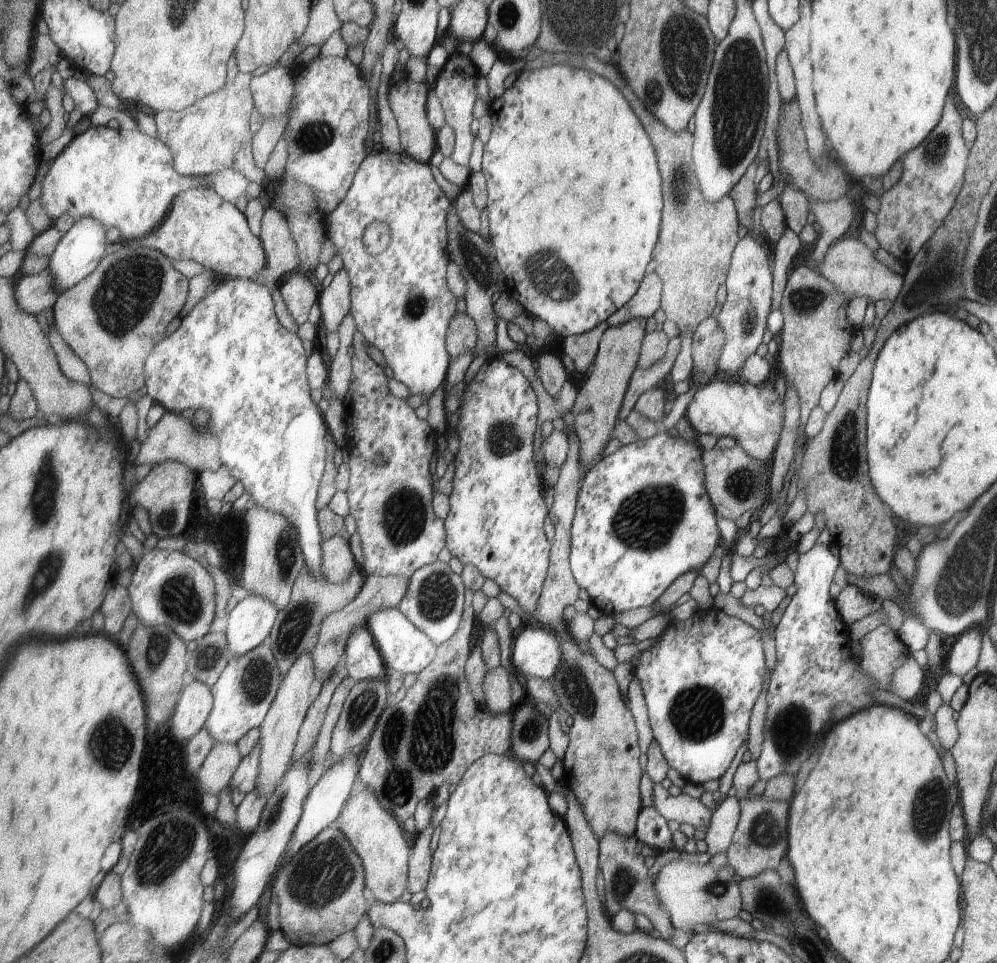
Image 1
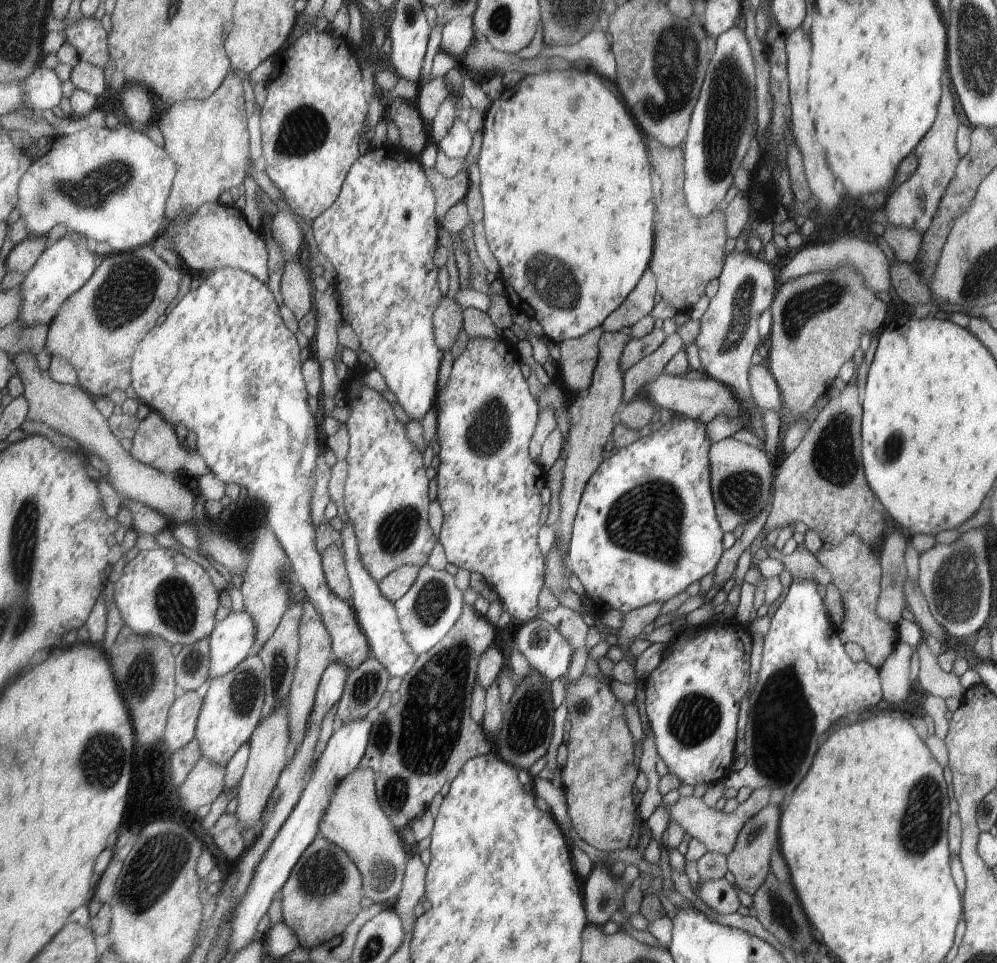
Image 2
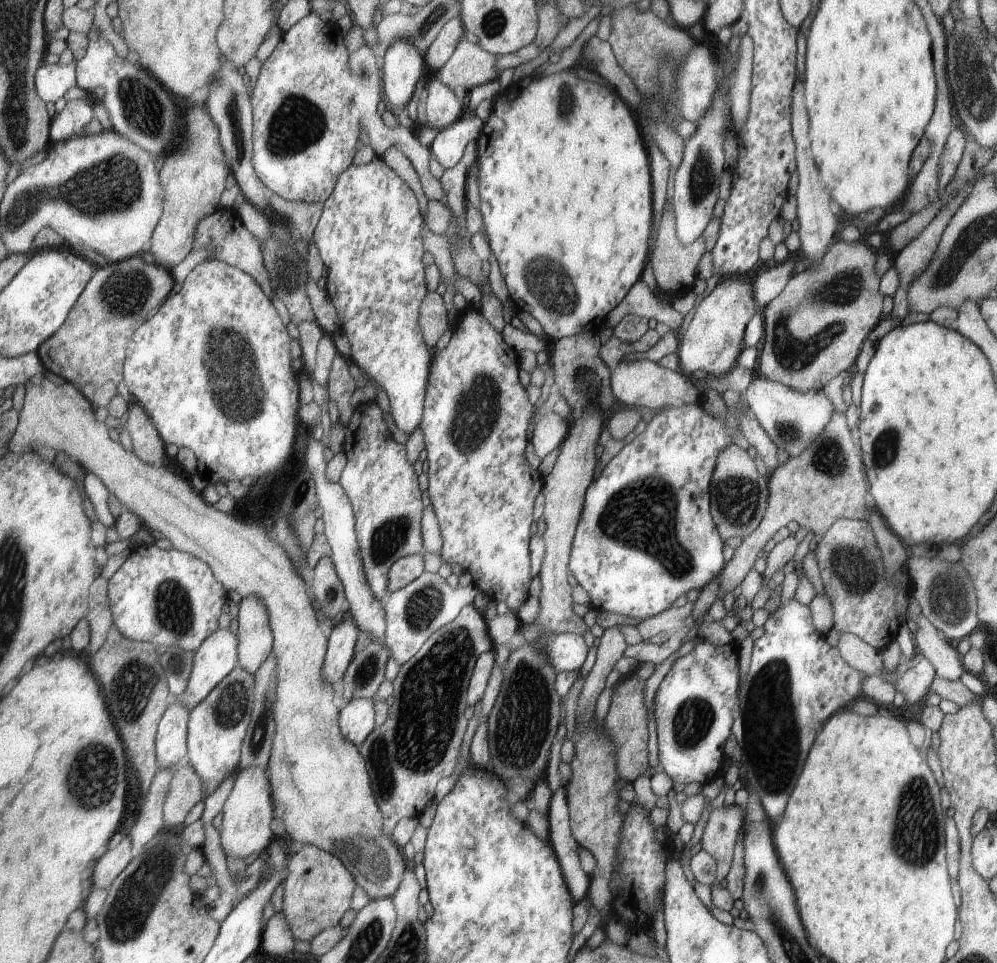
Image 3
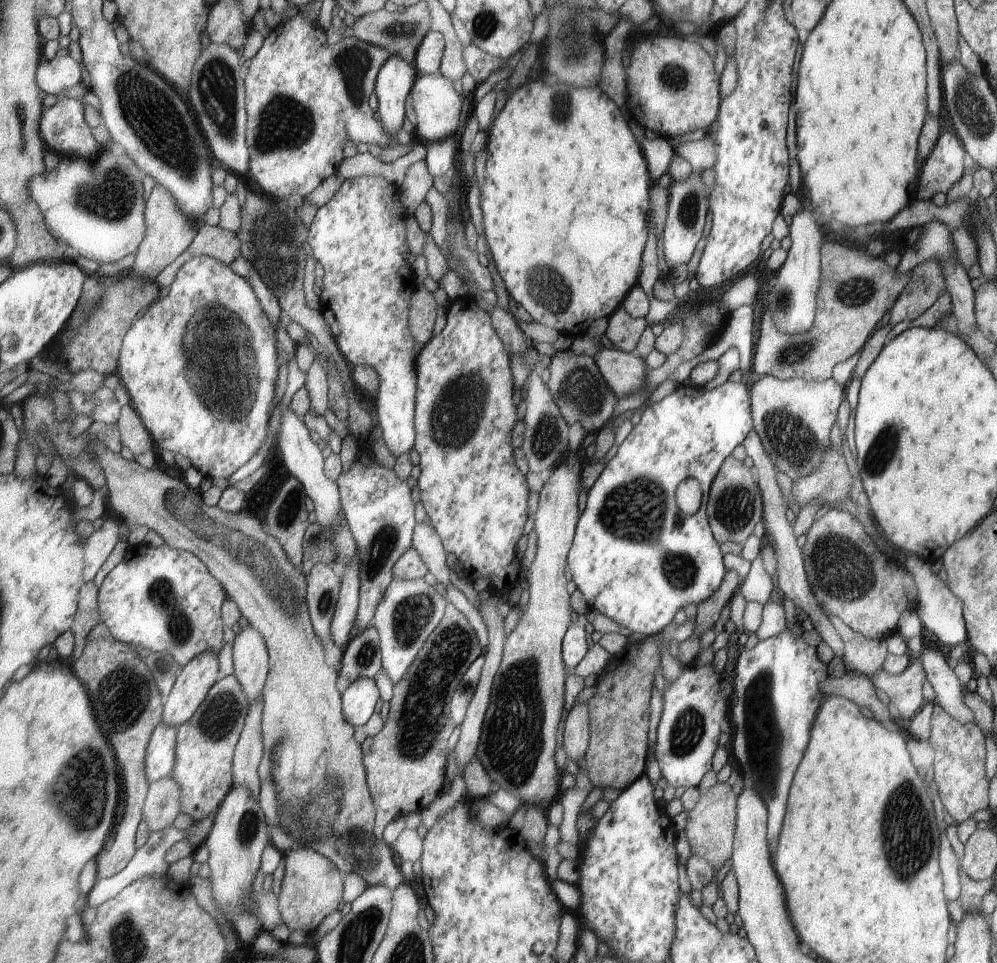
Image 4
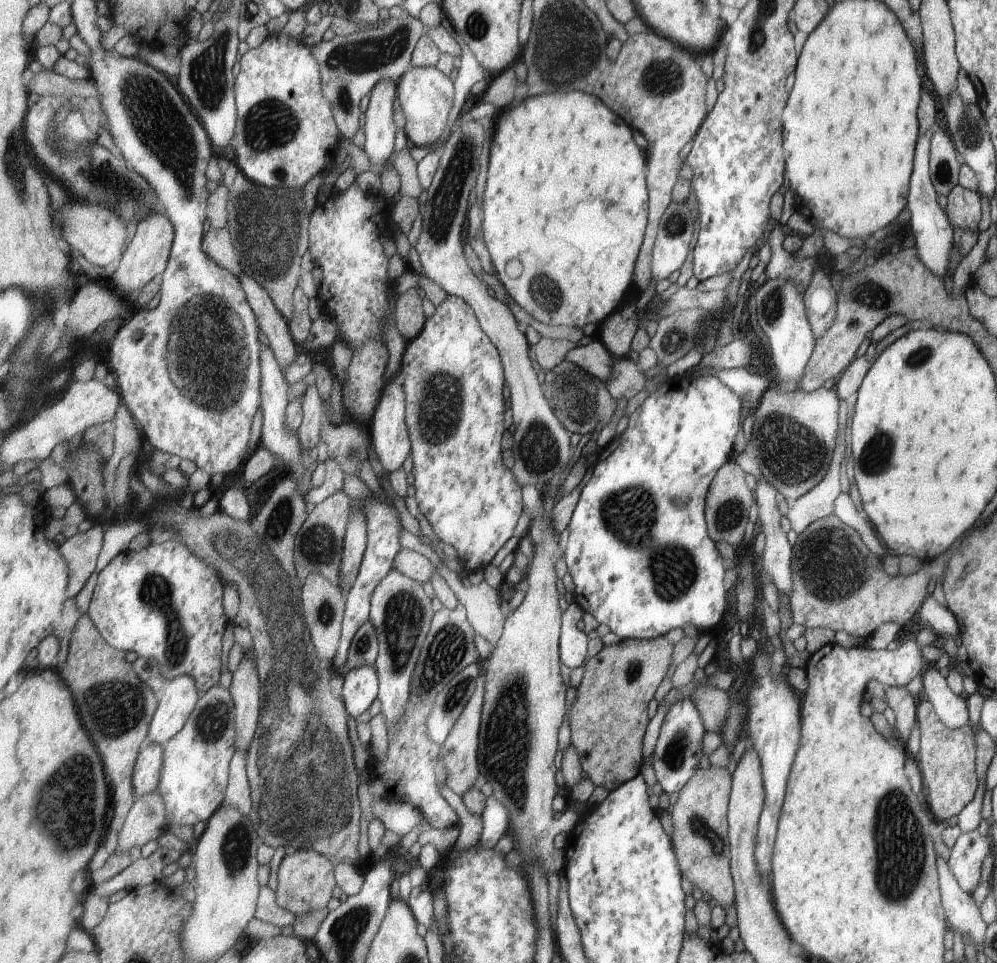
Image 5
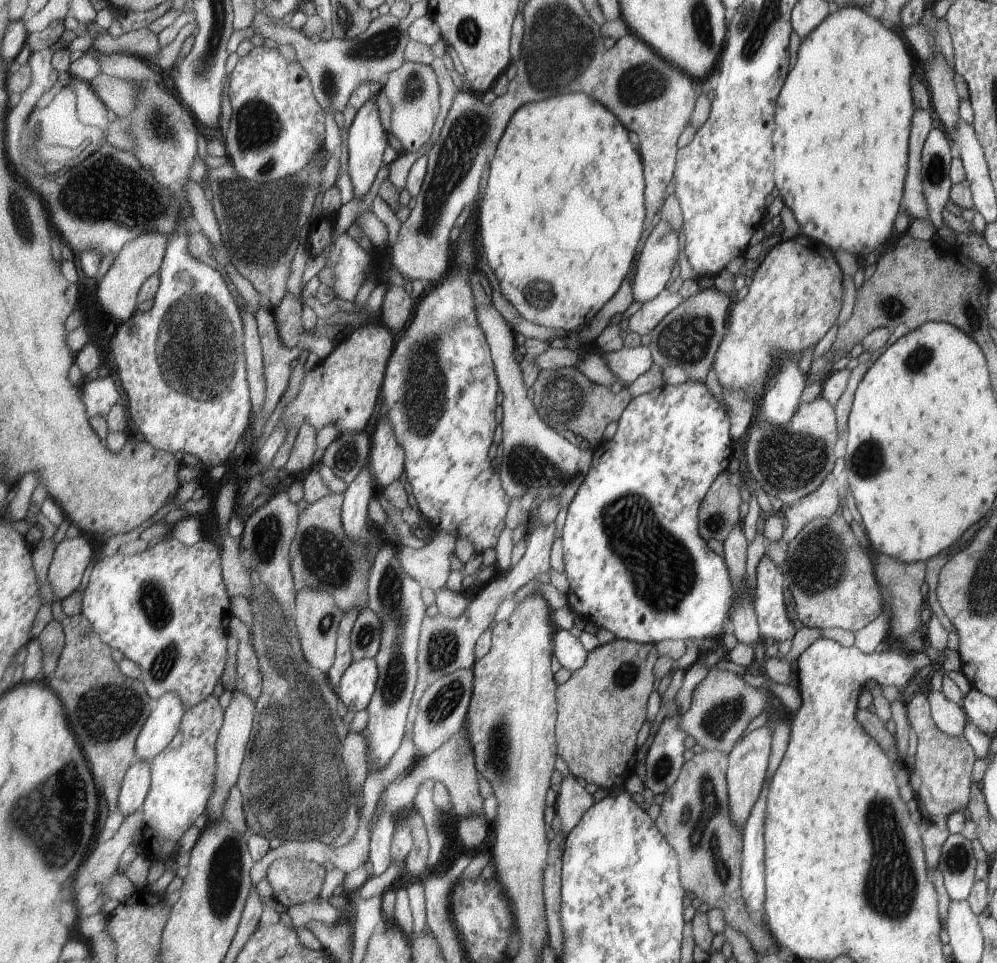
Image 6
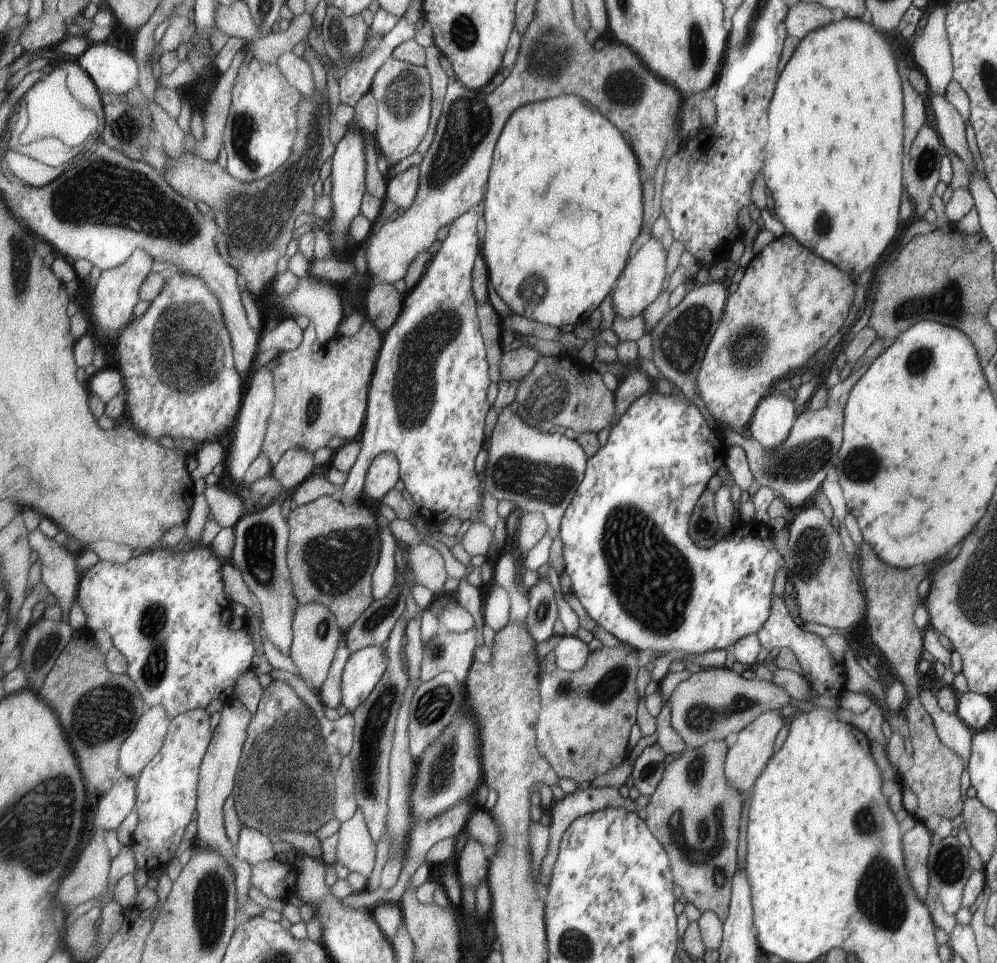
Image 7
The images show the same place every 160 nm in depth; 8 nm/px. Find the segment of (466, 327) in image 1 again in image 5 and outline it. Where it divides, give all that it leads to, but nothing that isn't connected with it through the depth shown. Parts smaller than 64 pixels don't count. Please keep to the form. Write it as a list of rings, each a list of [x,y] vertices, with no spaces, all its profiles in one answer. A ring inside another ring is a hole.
[[[409,288],[398,296],[395,301],[395,321],[396,328],[407,341],[421,334],[426,318],[419,290]]]

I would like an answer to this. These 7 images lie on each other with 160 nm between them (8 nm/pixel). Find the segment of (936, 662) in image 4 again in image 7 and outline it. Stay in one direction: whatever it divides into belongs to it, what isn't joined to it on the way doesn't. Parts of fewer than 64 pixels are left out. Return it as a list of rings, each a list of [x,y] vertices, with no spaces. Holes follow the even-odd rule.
[[[922,688],[920,697],[925,708],[928,708],[929,716],[933,717],[936,736],[947,748],[955,751],[966,765],[970,755],[970,740],[973,730],[955,712],[943,712],[937,704],[936,696],[929,689]]]

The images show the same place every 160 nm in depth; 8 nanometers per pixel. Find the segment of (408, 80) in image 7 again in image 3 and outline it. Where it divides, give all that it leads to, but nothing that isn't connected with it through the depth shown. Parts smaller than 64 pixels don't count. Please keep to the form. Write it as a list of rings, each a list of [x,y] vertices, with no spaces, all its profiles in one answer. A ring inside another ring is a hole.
[[[436,76],[431,77],[428,86],[426,125],[441,131],[458,121],[463,114],[463,102],[449,85],[443,84]]]

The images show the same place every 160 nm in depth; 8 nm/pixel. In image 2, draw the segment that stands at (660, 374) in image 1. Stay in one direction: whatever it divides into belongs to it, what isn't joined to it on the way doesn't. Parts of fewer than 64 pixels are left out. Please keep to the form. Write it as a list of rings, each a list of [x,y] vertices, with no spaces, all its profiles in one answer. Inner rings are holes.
[[[677,332],[665,337],[665,340],[651,354],[633,363],[624,370],[624,401],[625,405],[639,392],[642,385],[652,381],[673,355],[684,347],[684,341]]]

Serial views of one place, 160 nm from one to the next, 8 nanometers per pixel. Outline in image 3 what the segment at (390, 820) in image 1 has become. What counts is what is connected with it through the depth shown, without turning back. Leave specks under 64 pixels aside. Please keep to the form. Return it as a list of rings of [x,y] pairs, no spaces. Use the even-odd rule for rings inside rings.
[[[43,378],[39,384],[33,384],[33,382],[29,381],[25,385],[25,397],[22,410],[20,411],[19,426],[17,426],[17,430],[15,430],[13,438],[11,438],[11,442],[9,442],[9,450],[17,453],[24,453],[27,451],[36,451],[42,446],[45,446],[51,447],[56,451],[67,451],[67,454],[69,454],[73,460],[76,460],[78,463],[81,462],[81,465],[85,468],[87,473],[93,473],[99,476],[126,509],[139,515],[142,518],[143,526],[145,526],[148,531],[158,530],[171,542],[173,548],[178,551],[183,551],[184,553],[192,554],[193,556],[200,558],[202,561],[205,561],[211,566],[211,568],[213,568],[213,572],[215,572],[215,576],[219,578],[221,584],[224,584],[228,590],[235,590],[240,594],[242,599],[251,595],[257,595],[260,599],[264,600],[270,614],[271,626],[274,632],[273,653],[275,653],[278,658],[278,697],[276,700],[275,714],[278,725],[276,726],[272,755],[269,759],[268,773],[270,774],[270,779],[274,786],[274,799],[276,800],[278,814],[280,814],[284,820],[286,834],[289,839],[293,840],[295,845],[299,844],[304,846],[313,844],[326,851],[332,852],[338,859],[343,861],[343,864],[345,864],[345,866],[347,866],[347,868],[356,876],[358,884],[366,889],[369,896],[372,896],[373,899],[392,898],[397,890],[399,890],[401,881],[404,879],[405,868],[407,868],[407,864],[405,864],[406,858],[403,856],[403,853],[401,854],[400,846],[384,833],[384,812],[380,809],[380,804],[376,799],[376,792],[372,787],[371,773],[368,771],[368,761],[365,760],[365,757],[361,754],[358,746],[349,742],[342,735],[342,730],[340,729],[340,712],[342,711],[342,704],[335,697],[333,686],[324,678],[324,660],[326,659],[328,652],[330,637],[327,638],[327,636],[321,632],[321,628],[319,628],[319,622],[317,622],[318,610],[317,606],[315,606],[315,600],[312,598],[309,584],[307,584],[303,576],[299,574],[286,548],[281,544],[278,545],[275,543],[272,535],[265,532],[264,527],[261,528],[261,526],[256,526],[255,524],[250,525],[249,523],[240,523],[239,520],[235,520],[230,513],[222,513],[213,505],[210,505],[203,493],[197,494],[194,488],[190,485],[189,477],[185,479],[179,478],[179,476],[175,476],[165,464],[150,465],[144,460],[141,460],[140,457],[134,453],[133,449],[125,450],[121,443],[119,443],[119,440],[115,440],[111,437],[113,431],[108,421],[101,422],[95,420],[94,410],[95,406],[89,398],[85,396],[83,390],[71,381],[66,381],[61,385],[55,384],[55,382],[45,378]]]

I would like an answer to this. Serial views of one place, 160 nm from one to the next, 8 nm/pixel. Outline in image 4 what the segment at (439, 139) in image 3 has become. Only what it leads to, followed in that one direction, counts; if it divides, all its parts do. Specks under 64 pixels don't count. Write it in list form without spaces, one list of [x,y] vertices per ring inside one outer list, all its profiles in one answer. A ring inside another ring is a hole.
[[[454,137],[444,138],[428,146],[425,162],[433,178],[445,176],[457,164],[457,154],[461,153],[461,146],[457,146]]]

